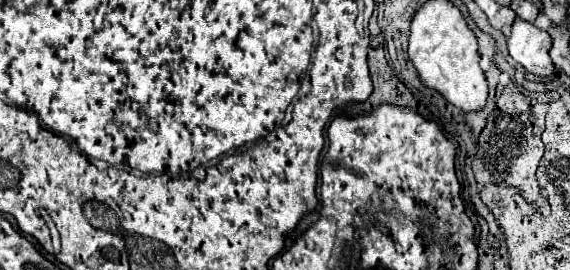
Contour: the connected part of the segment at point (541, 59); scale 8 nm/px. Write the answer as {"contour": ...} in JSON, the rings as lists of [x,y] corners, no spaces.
{"contour":[[[520,17],[512,23],[512,31],[508,37],[510,57],[532,75],[548,77],[554,73],[554,63],[548,55],[550,47],[552,47],[550,35],[538,29],[534,23],[528,23]]]}

